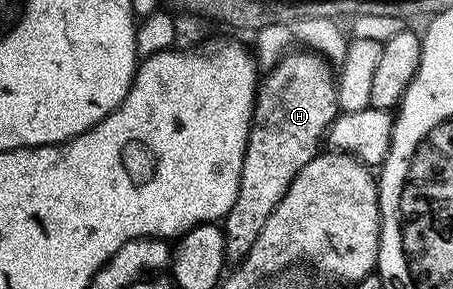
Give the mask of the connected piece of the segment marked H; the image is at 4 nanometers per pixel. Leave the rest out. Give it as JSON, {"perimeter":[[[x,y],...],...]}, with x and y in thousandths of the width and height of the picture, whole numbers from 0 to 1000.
{"perimeter":[[[642,173],[625,194],[614,225],[585,253],[576,266],[570,315],[561,336],[561,415],[565,426],[552,446],[552,474],[543,495],[543,529],[539,533],[539,574],[530,588],[530,657],[521,657],[521,699],[512,699],[512,727],[503,727],[503,740],[494,754],[494,799],[499,806],[499,896],[508,907],[530,907],[547,879],[547,865],[556,865],[556,851],[565,851],[565,824],[574,824],[574,796],[583,796],[583,768],[592,768],[592,754],[600,740],[600,727],[609,727],[609,713],[618,699],[618,685],[627,685],[627,671],[636,657],[636,644],[645,644],[645,630],[653,616],[653,602],[662,602],[662,588],[671,588],[671,574],[680,574],[680,561],[689,561],[689,547],[702,536],[706,502],[728,433],[748,401],[751,377],[746,367],[746,294],[742,287],[742,249],[733,221],[711,190],[682,173]]]}

